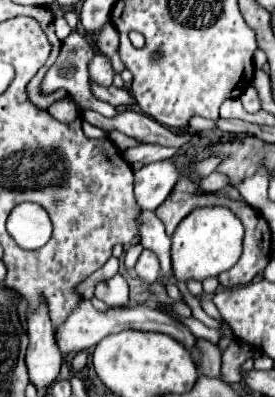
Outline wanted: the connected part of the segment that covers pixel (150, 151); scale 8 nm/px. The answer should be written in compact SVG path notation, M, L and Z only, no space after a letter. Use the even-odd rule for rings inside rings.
M137 144L135 148L127 148L127 152L123 156L129 164L135 164L135 162L149 164L149 162L157 162L157 160L163 160L163 158L167 160L173 154L177 154L175 148L163 148L163 146L157 146L157 144Z

